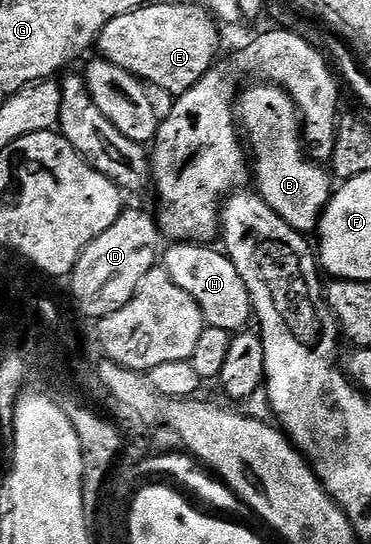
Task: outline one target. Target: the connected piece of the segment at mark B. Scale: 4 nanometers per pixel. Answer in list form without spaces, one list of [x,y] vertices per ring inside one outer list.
[[[274,85],[263,86],[267,87],[251,87],[244,95],[242,92],[237,99],[237,119],[241,124],[242,130],[245,132],[245,139],[249,147],[249,142],[251,142],[253,179],[259,182],[259,187],[257,186],[258,194],[263,196],[266,203],[290,227],[304,233],[314,232],[319,226],[319,217],[327,207],[327,203],[333,194],[333,186],[331,187],[332,176],[326,170],[323,172],[319,168],[322,166],[318,162],[312,161],[310,158],[307,158],[308,160],[303,159],[303,151],[305,155],[305,143],[301,138],[301,116],[299,108],[296,107],[291,96],[282,87]]]

